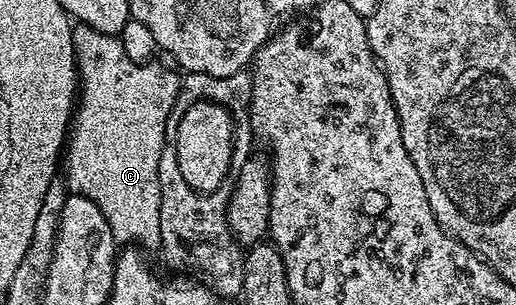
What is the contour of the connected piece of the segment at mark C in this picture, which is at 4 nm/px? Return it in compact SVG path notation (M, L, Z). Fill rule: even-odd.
M85 24L74 26L79 98L63 148L63 178L72 194L85 195L103 209L118 244L156 248L161 241L159 157L182 76L157 63L136 63L122 41Z

